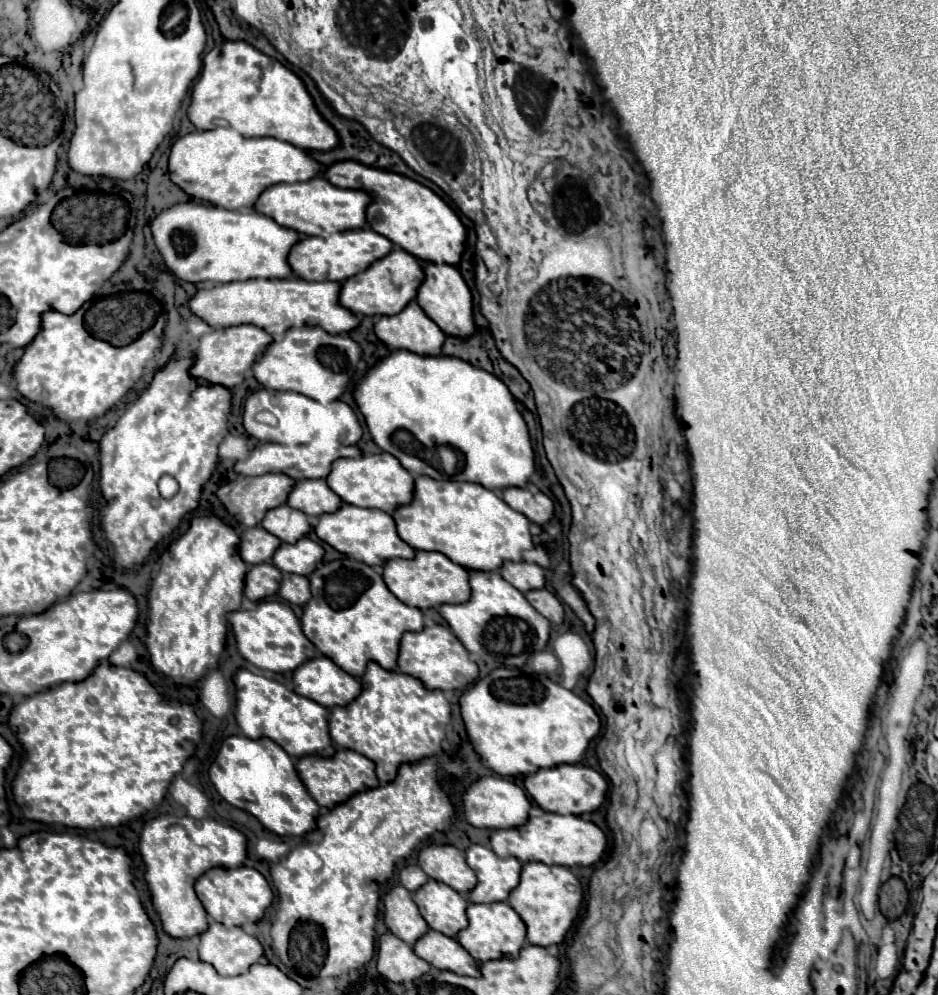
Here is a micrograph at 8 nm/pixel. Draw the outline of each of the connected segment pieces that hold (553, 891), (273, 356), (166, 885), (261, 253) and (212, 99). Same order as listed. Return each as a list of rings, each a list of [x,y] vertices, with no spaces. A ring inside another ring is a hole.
[[[532,861],[532,863],[524,865],[520,883],[512,889],[512,893],[508,897],[508,903],[514,907],[514,911],[526,923],[528,941],[532,945],[540,945],[540,947],[558,945],[564,941],[568,929],[572,927],[574,919],[578,917],[582,901],[584,901],[582,885],[568,867],[544,865],[540,861]],[[568,887],[580,887],[580,889],[570,891]]]
[[[294,327],[288,329],[280,341],[274,341],[260,355],[252,369],[254,377],[264,389],[296,391],[320,403],[330,403],[336,401],[348,389],[360,357],[360,345],[348,335],[330,335],[322,327]]]
[[[162,815],[144,825],[140,837],[140,853],[146,865],[146,881],[150,883],[152,901],[162,919],[164,931],[170,937],[192,937],[208,927],[208,915],[200,899],[196,897],[194,883],[200,875],[204,875],[212,867],[240,867],[242,861],[246,859],[246,847],[248,847],[248,839],[244,833],[214,819],[194,819],[190,815],[182,815],[182,817]]]
[[[180,203],[162,211],[150,225],[154,243],[164,257],[166,267],[184,281],[212,281],[212,283],[232,283],[246,279],[288,279],[294,277],[294,271],[288,263],[288,253],[302,235],[290,227],[278,225],[272,217],[266,217],[258,211],[228,211],[214,205],[200,203]]]
[[[226,41],[204,55],[188,117],[196,129],[230,127],[244,137],[274,137],[306,151],[330,151],[340,145],[340,135],[318,113],[302,79],[246,41]]]

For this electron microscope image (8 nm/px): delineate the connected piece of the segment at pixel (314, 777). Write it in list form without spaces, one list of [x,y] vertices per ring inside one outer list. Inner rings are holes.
[[[338,749],[332,757],[302,757],[296,763],[302,783],[306,785],[312,799],[322,807],[334,807],[348,801],[352,795],[378,787],[378,777],[374,773],[374,763],[364,755],[348,749]]]

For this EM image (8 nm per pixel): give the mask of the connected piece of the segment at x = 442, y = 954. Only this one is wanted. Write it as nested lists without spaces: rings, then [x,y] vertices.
[[[430,929],[424,937],[420,937],[414,945],[418,957],[426,959],[430,965],[442,971],[452,971],[458,975],[480,977],[478,961],[452,937],[446,937],[434,929]]]

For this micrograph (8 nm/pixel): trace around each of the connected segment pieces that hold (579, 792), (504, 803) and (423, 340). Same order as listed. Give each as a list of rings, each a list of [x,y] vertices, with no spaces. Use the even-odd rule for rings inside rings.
[[[556,765],[550,769],[540,769],[524,779],[526,791],[532,795],[532,799],[550,813],[560,813],[560,815],[584,815],[584,813],[594,813],[606,799],[608,791],[608,781],[602,773],[594,771],[592,767],[586,765]]]
[[[482,777],[464,795],[466,821],[480,829],[520,827],[526,823],[530,807],[532,807],[532,803],[530,803],[528,795],[516,783],[502,779],[502,777]]]
[[[416,301],[396,315],[384,315],[374,325],[376,337],[392,349],[406,349],[418,355],[440,355],[446,335],[426,317]]]

